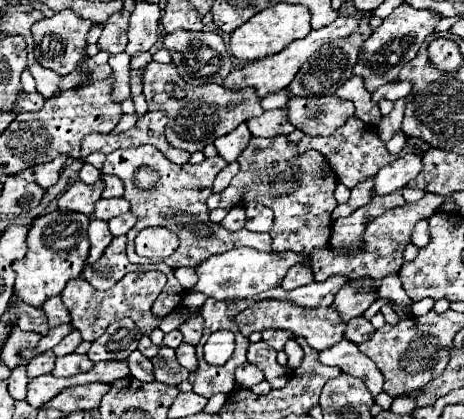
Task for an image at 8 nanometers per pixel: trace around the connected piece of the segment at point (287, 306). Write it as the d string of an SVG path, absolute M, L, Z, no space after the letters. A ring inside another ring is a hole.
M263 299L263 301L255 303L253 307L239 313L235 317L235 321L239 325L239 331L245 337L249 337L253 331L263 331L267 327L285 329L285 331L291 331L293 335L305 337L307 343L317 351L323 351L323 349L333 347L335 343L339 343L339 339L343 339L345 329L347 329L347 323L343 323L339 319L339 313L335 309L331 309L331 307L307 309L307 307L295 307L295 303L283 303L283 301L275 301L275 299Z

